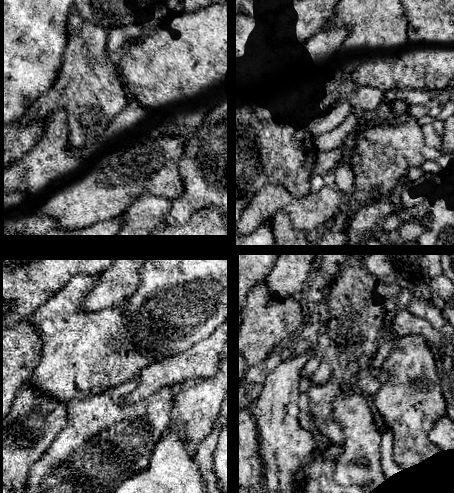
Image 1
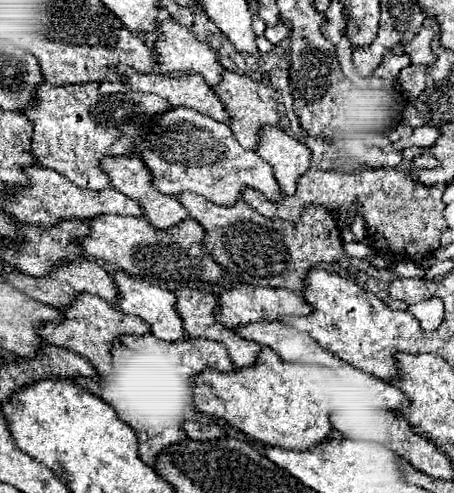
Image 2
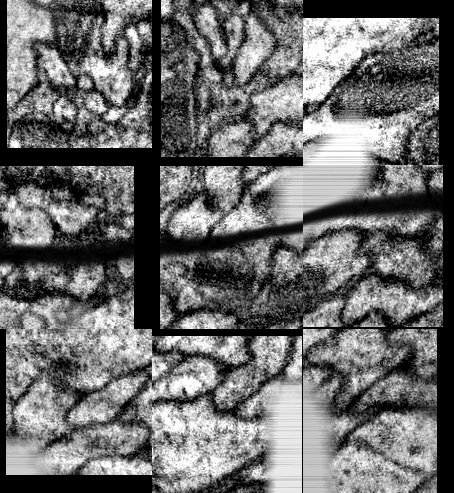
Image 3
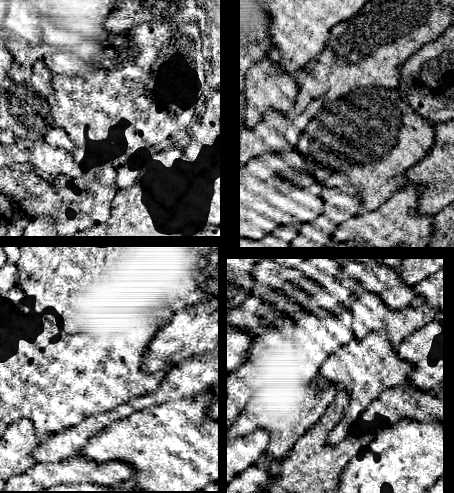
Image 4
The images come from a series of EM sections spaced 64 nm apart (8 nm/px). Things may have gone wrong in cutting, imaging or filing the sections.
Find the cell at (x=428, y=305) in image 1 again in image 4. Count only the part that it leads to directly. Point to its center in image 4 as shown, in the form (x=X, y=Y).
(x=58, y=63)

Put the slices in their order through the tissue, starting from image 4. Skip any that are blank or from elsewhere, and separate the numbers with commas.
4, 3, 2, 1

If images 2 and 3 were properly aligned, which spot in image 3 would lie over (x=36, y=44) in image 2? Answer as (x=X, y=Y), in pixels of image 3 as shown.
(x=422, y=113)

